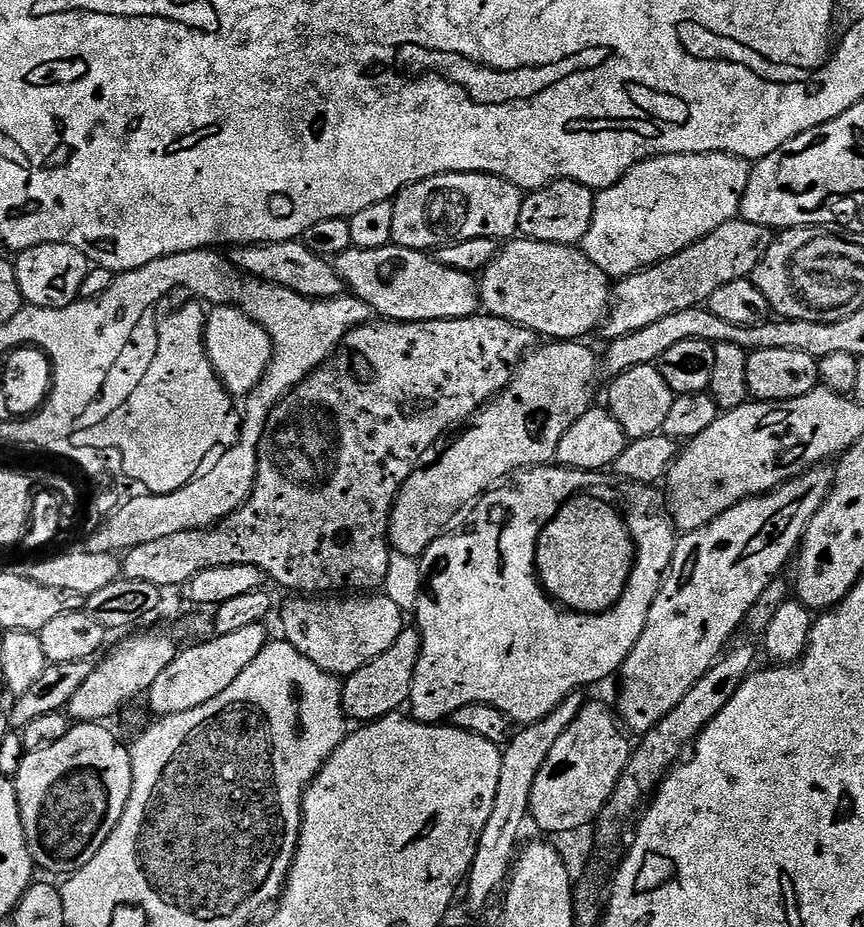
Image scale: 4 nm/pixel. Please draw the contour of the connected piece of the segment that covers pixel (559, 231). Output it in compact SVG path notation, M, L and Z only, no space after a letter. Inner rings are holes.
M556 180L553 184L529 191L524 196L519 235L538 242L579 245L592 225L595 205L596 192L593 189L579 184L577 180Z

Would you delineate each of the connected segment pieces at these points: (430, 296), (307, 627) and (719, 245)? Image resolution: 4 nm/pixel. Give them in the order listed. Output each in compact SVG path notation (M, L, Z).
M389 246L378 250L348 248L335 257L336 272L344 279L347 291L361 304L367 304L377 317L388 322L411 322L414 320L465 320L481 311L480 289L473 273L454 270L440 263L439 259L428 260L429 253L415 248Z
M352 594L347 598L288 598L280 612L280 624L284 627L283 639L293 644L314 666L337 678L353 676L362 666L378 658L398 638L406 626L406 613L387 594Z
M737 218L718 226L706 238L694 242L686 250L676 252L670 258L661 260L660 263L645 268L639 272L633 272L632 275L623 277L620 284L614 288L614 303L602 325L602 332L608 335L609 341L616 340L619 336L627 336L630 332L637 332L651 324L657 324L662 318L666 318L675 312L699 308L726 282L734 282L751 277L752 271L761 267L766 253L770 248L769 229L764 228L761 224L754 224L750 220Z

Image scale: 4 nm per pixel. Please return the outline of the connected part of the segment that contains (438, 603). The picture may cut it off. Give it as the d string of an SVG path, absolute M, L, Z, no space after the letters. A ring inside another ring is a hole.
M537 466L529 468L519 477L521 478L517 484L509 483L507 486L497 487L488 495L476 501L474 511L471 513L472 521L469 522L468 528L464 528L461 532L457 530L449 530L444 535L439 536L437 540L419 557L420 572L424 576L423 582L420 583L420 593L418 594L418 606L414 613L415 627L420 634L420 657L418 658L418 666L414 670L414 682L412 689L408 695L407 707L412 708L410 711L411 719L417 720L419 724L439 725L441 722L447 721L462 706L470 706L471 704L485 704L486 706L494 706L503 716L508 717L509 721L516 726L527 726L538 722L542 718L546 718L546 714L550 714L558 707L567 696L579 693L580 688L584 688L587 684L596 684L599 680L604 680L607 676L615 677L619 673L621 666L626 662L626 658L630 654L630 650L634 650L634 646L638 642L638 638L642 638L642 630L646 626L646 618L650 614L650 606L654 602L654 598L660 592L660 585L664 583L665 576L668 575L672 566L672 556L676 552L678 543L677 533L674 531L674 525L667 515L660 513L660 508L656 504L657 489L652 486L643 484L634 484L626 482L626 492L634 492L632 498L642 498L640 506L646 508L646 518L640 518L640 530L636 530L638 534L638 544L640 544L640 562L638 568L634 572L634 578L630 582L630 588L624 596L624 600L620 602L620 606L616 608L616 612L600 616L600 618L574 618L574 616L560 616L558 612L554 612L554 608L544 600L544 596L540 594L540 590L536 588L536 582L532 578L532 552L534 552L534 536L538 532L538 526L556 510L556 506L576 488L580 486L588 486L592 482L592 472L579 472L576 468L567 466Z

